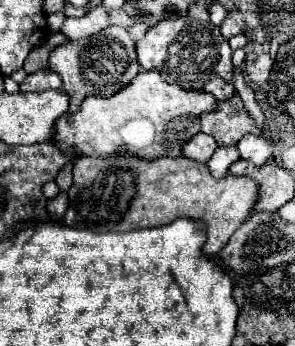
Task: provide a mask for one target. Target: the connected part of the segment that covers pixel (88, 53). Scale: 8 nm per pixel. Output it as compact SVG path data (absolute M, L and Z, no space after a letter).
M69 40L57 46L49 54L47 68L61 76L63 80L61 90L63 94L69 96L69 112L77 112L85 96L113 96L139 74L137 60L127 54L123 44L117 44L113 40L103 40L99 44L89 40L81 40L81 42Z

